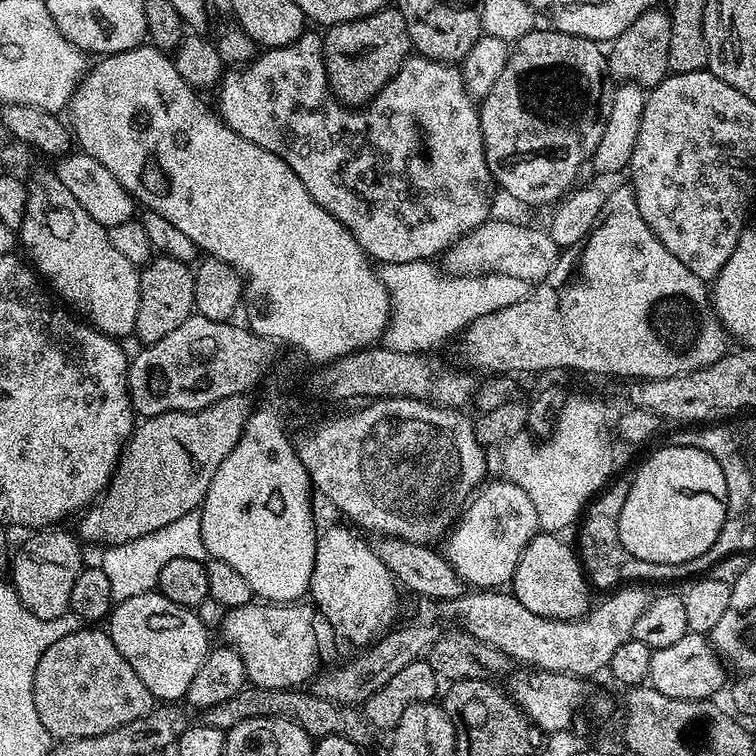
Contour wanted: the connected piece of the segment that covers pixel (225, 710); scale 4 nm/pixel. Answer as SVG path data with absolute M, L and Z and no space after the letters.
M246 686L234 698L226 698L226 702L218 702L218 706L210 706L203 709L203 723L210 727L227 730L238 726L246 718L262 718L263 716L285 716L288 720L293 720L302 730L306 730L309 736L321 738L323 736L340 735L359 746L367 746L372 740L374 729L364 717L363 711L359 707L347 704L335 704L329 700L324 700L321 696L313 694L308 690L274 690L273 688L258 688Z

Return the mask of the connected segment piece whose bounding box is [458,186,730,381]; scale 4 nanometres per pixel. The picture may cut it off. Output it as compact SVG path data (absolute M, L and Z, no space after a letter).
M628 186L616 188L605 195L602 214L587 240L579 247L563 249L559 253L554 270L550 270L550 274L546 274L546 278L542 278L527 296L521 297L518 302L502 310L494 310L494 314L474 318L474 322L470 322L470 326L464 329L458 343L465 362L469 364L465 365L472 370L481 368L485 374L519 374L518 372L548 372L551 368L573 368L576 372L593 372L596 376L636 376L632 378L637 381L674 378L699 368L709 368L730 351L728 331L716 317L716 311L712 309L709 285L698 279L690 270L686 270L686 266L682 266L682 262L678 262L678 258L674 258L674 254L670 254L670 250L662 246L662 242L658 242L654 230L650 230L650 226L646 226L646 222L643 221L642 214L638 214L638 202Z

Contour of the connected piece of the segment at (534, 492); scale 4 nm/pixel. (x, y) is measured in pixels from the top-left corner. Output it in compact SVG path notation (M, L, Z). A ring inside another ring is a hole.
M624 390L619 396L606 402L602 400L596 402L592 398L584 398L581 402L573 400L566 401L561 407L561 424L564 422L562 428L557 427L549 437L539 443L540 446L534 446L535 441L531 437L519 435L511 438L501 449L503 479L525 490L530 502L534 503L535 513L538 514L539 529L548 534L560 534L563 533L562 530L570 527L579 514L581 517L590 502L588 500L609 480L614 470L614 450L609 440L612 438L611 426L635 407L627 391Z

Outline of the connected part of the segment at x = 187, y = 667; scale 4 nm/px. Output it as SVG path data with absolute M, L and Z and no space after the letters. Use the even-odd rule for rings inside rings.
M159 590L143 592L134 598L119 601L106 621L106 631L114 646L118 646L118 654L132 663L134 674L142 678L142 686L150 690L153 701L156 702L183 701L188 695L190 682L194 682L194 674L198 674L198 666L202 666L210 651L210 629L202 624L197 613L191 608L170 602L170 598L163 596Z

